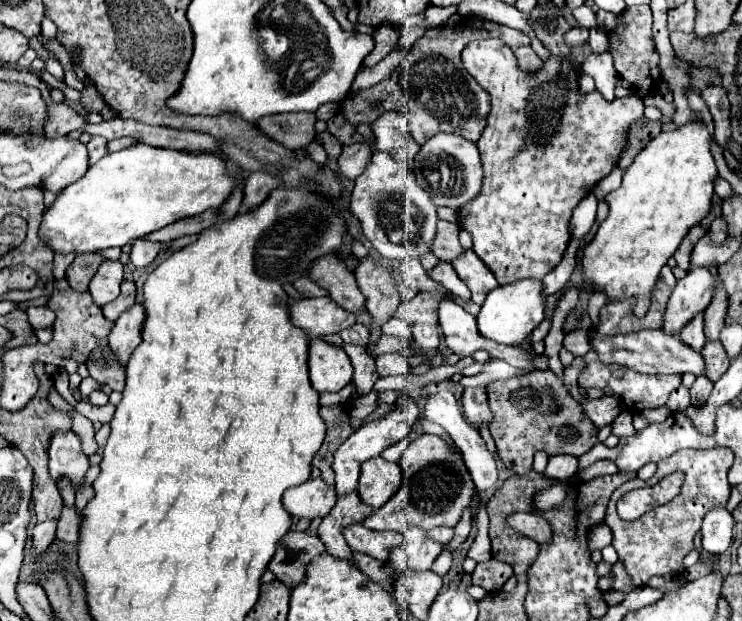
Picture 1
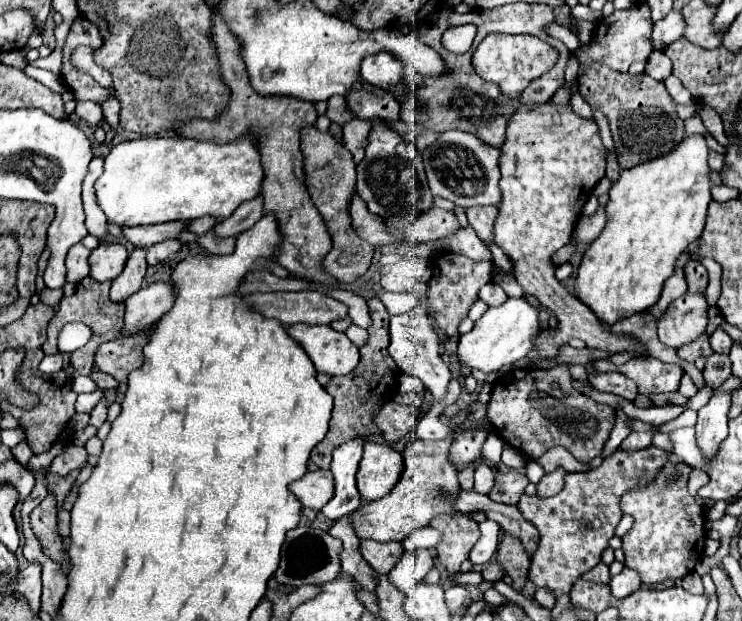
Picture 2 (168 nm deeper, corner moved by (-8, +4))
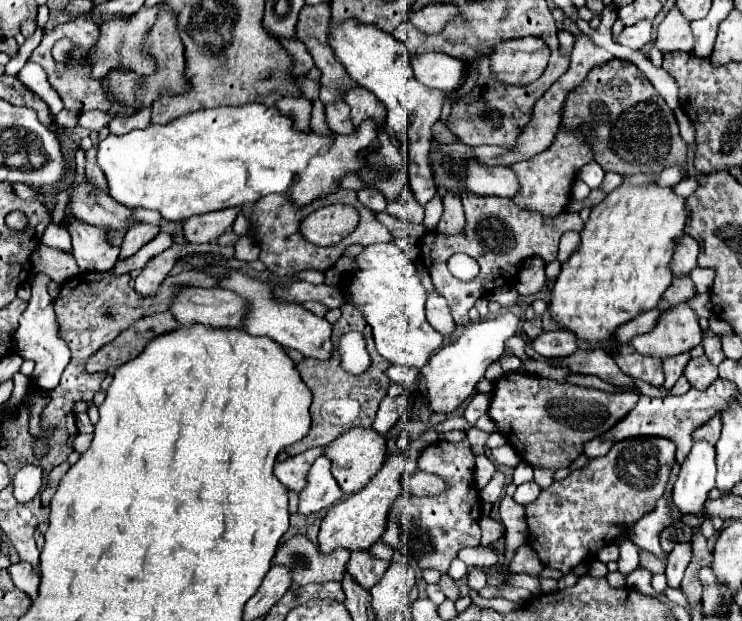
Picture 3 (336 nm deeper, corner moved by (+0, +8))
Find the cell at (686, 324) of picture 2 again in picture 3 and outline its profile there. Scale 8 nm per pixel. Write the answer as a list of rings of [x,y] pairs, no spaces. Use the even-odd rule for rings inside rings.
[[[688,303],[670,305],[660,311],[658,323],[650,333],[636,335],[630,345],[640,353],[656,359],[690,351],[702,341],[698,317]]]

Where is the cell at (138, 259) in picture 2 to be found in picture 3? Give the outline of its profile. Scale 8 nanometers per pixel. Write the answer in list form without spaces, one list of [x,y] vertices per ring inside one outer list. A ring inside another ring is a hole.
[[[136,223],[136,227],[130,227],[130,231],[126,233],[124,241],[122,241],[122,253],[120,259],[130,259],[142,245],[146,245],[150,239],[154,239],[158,235],[158,227],[156,225],[148,225],[148,223]]]

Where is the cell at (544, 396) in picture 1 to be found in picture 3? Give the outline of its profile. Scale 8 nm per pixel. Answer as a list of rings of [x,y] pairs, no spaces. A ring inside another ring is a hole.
[[[510,371],[494,383],[488,417],[496,423],[498,433],[518,451],[522,461],[532,467],[560,469],[582,455],[584,443],[622,421],[636,401],[638,395],[634,393],[604,393],[536,377],[526,371]]]

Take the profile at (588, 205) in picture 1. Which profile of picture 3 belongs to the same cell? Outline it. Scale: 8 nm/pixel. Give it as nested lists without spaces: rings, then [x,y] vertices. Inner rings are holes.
[[[528,257],[518,273],[518,281],[516,281],[516,291],[520,295],[534,295],[540,291],[540,287],[546,281],[544,275],[544,265],[546,261],[542,257]]]

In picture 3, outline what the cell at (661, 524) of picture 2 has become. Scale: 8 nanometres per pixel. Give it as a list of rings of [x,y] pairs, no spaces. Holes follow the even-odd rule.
[[[638,547],[638,555],[640,555],[640,567],[648,569],[650,573],[664,573],[666,571],[668,553],[664,553],[664,557],[656,557],[654,553]]]

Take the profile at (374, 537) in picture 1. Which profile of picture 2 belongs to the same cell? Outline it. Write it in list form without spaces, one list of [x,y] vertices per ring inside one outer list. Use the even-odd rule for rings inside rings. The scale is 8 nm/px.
[[[370,539],[360,541],[360,551],[362,551],[362,557],[368,561],[368,565],[374,569],[374,573],[378,573],[378,575],[388,573],[400,561],[400,555],[404,553],[402,545],[396,541],[378,543],[378,541],[370,541]]]

